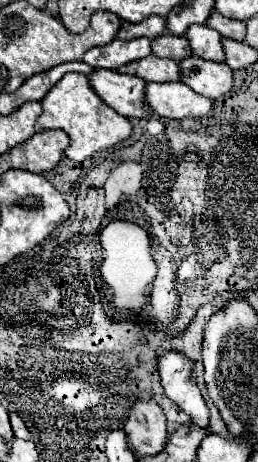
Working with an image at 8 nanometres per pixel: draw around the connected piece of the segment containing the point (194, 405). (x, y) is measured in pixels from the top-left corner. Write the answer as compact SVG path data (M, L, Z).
M168 350L158 356L158 374L164 394L190 416L192 424L206 428L210 412L192 376L192 362L184 354Z

